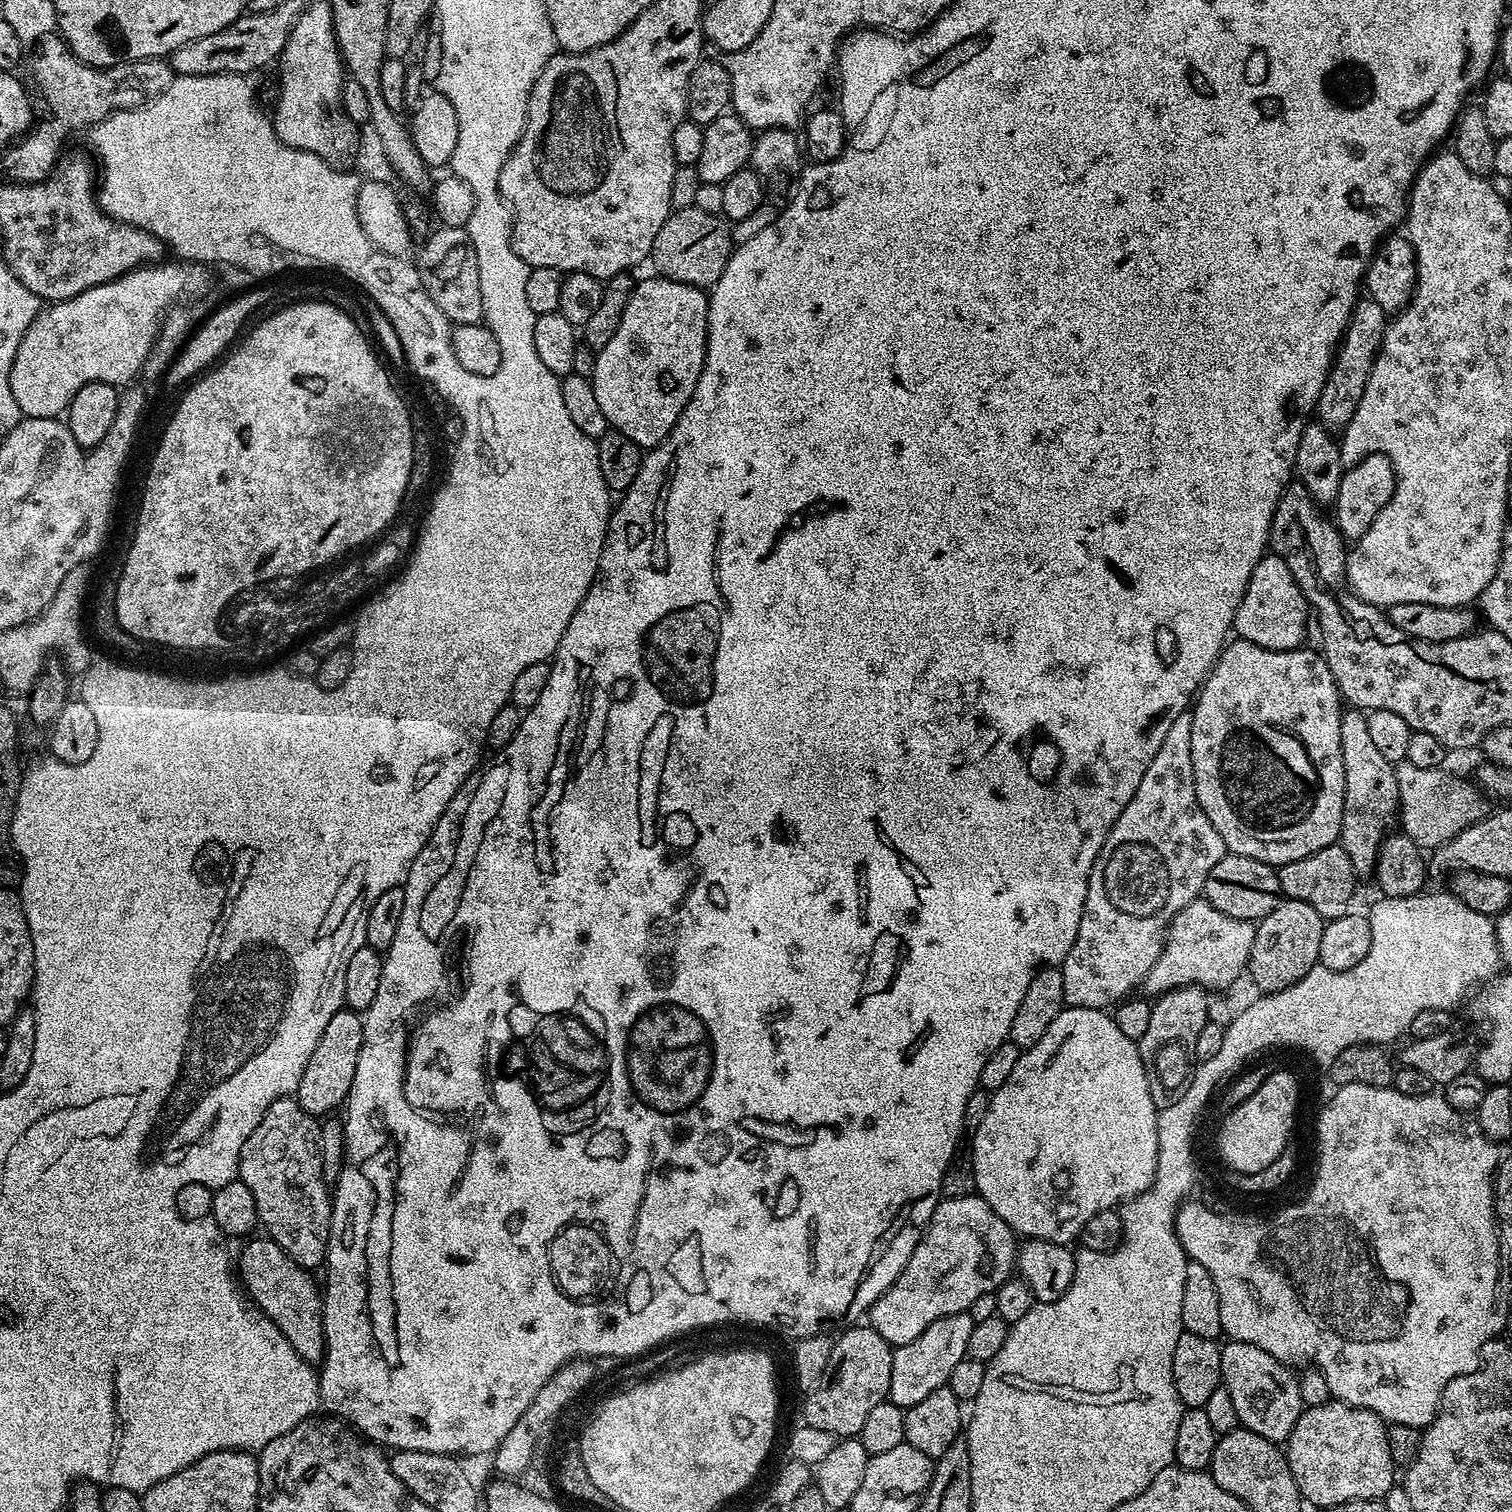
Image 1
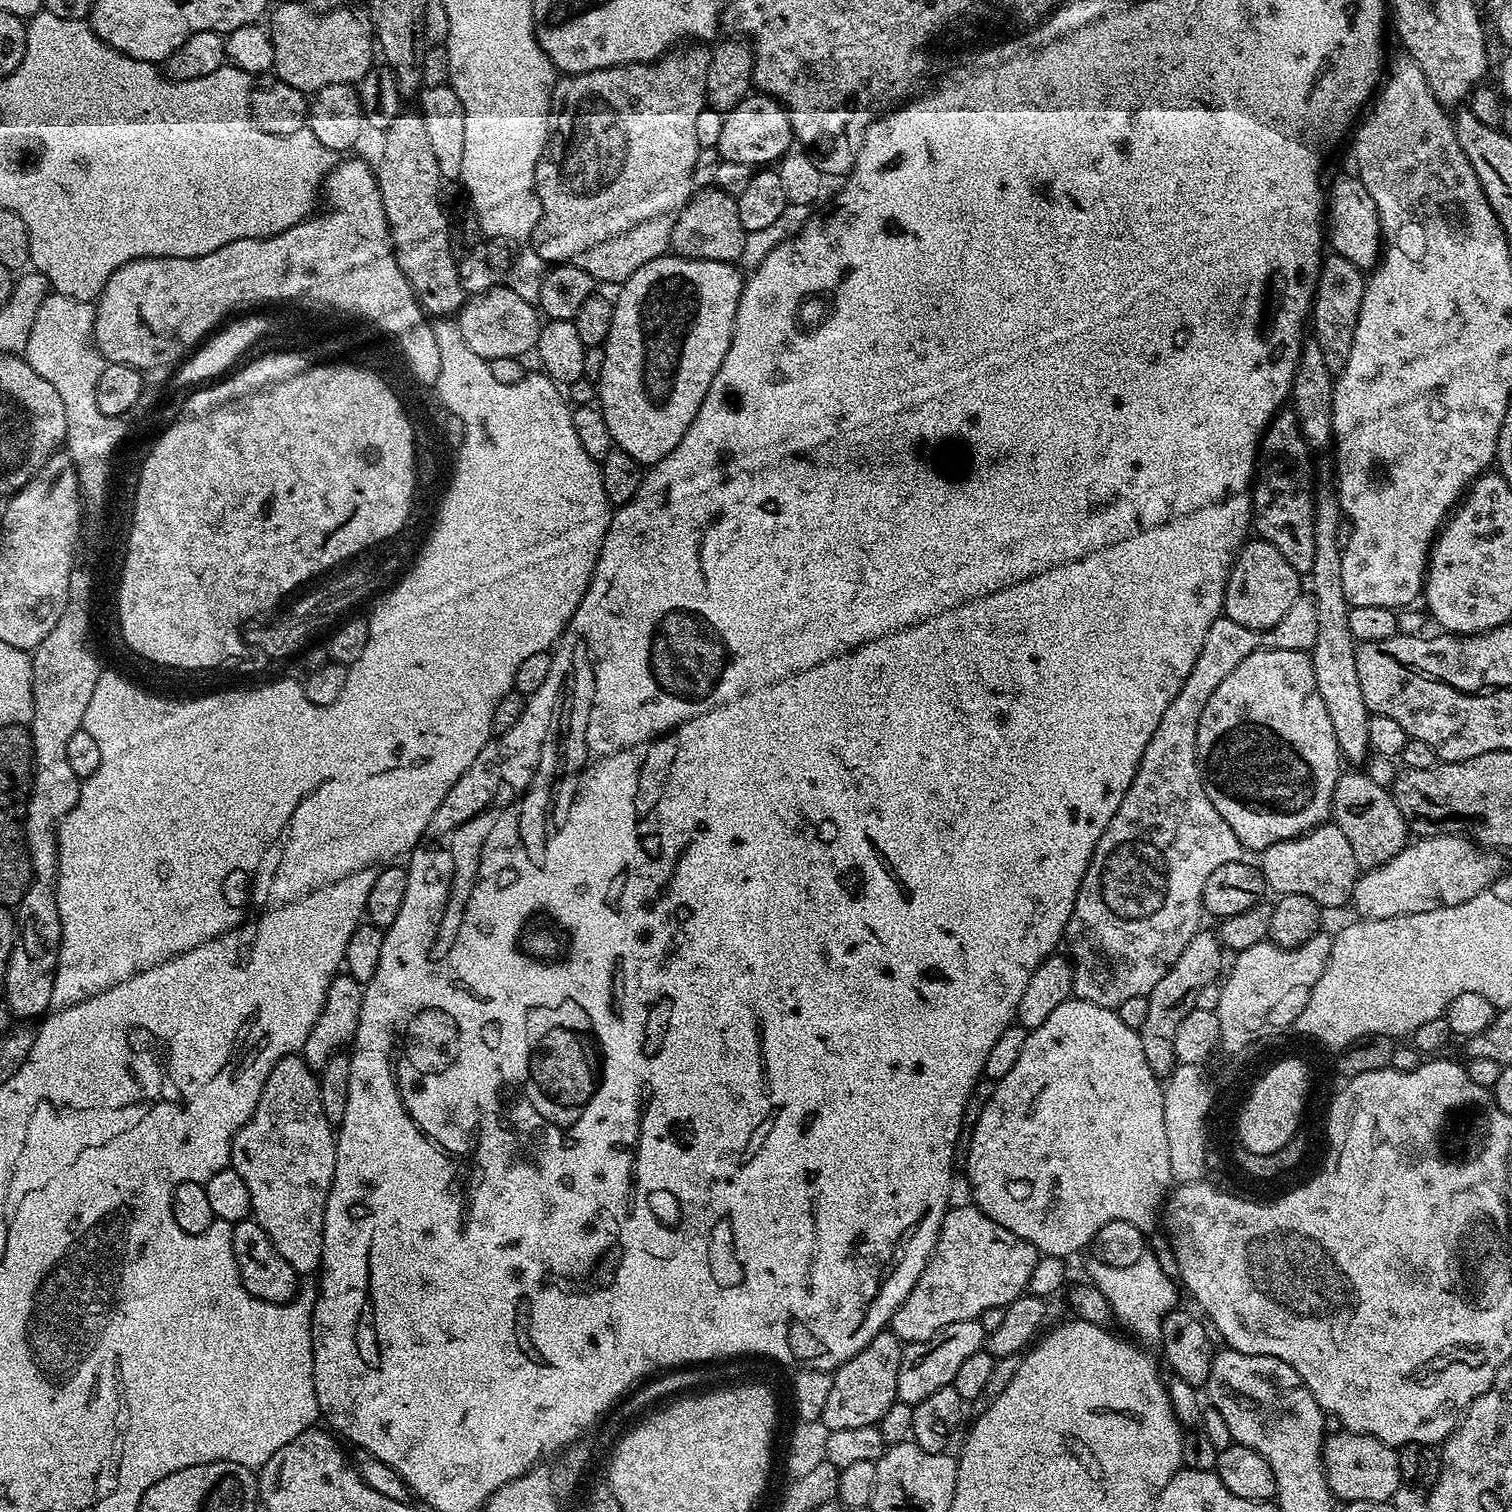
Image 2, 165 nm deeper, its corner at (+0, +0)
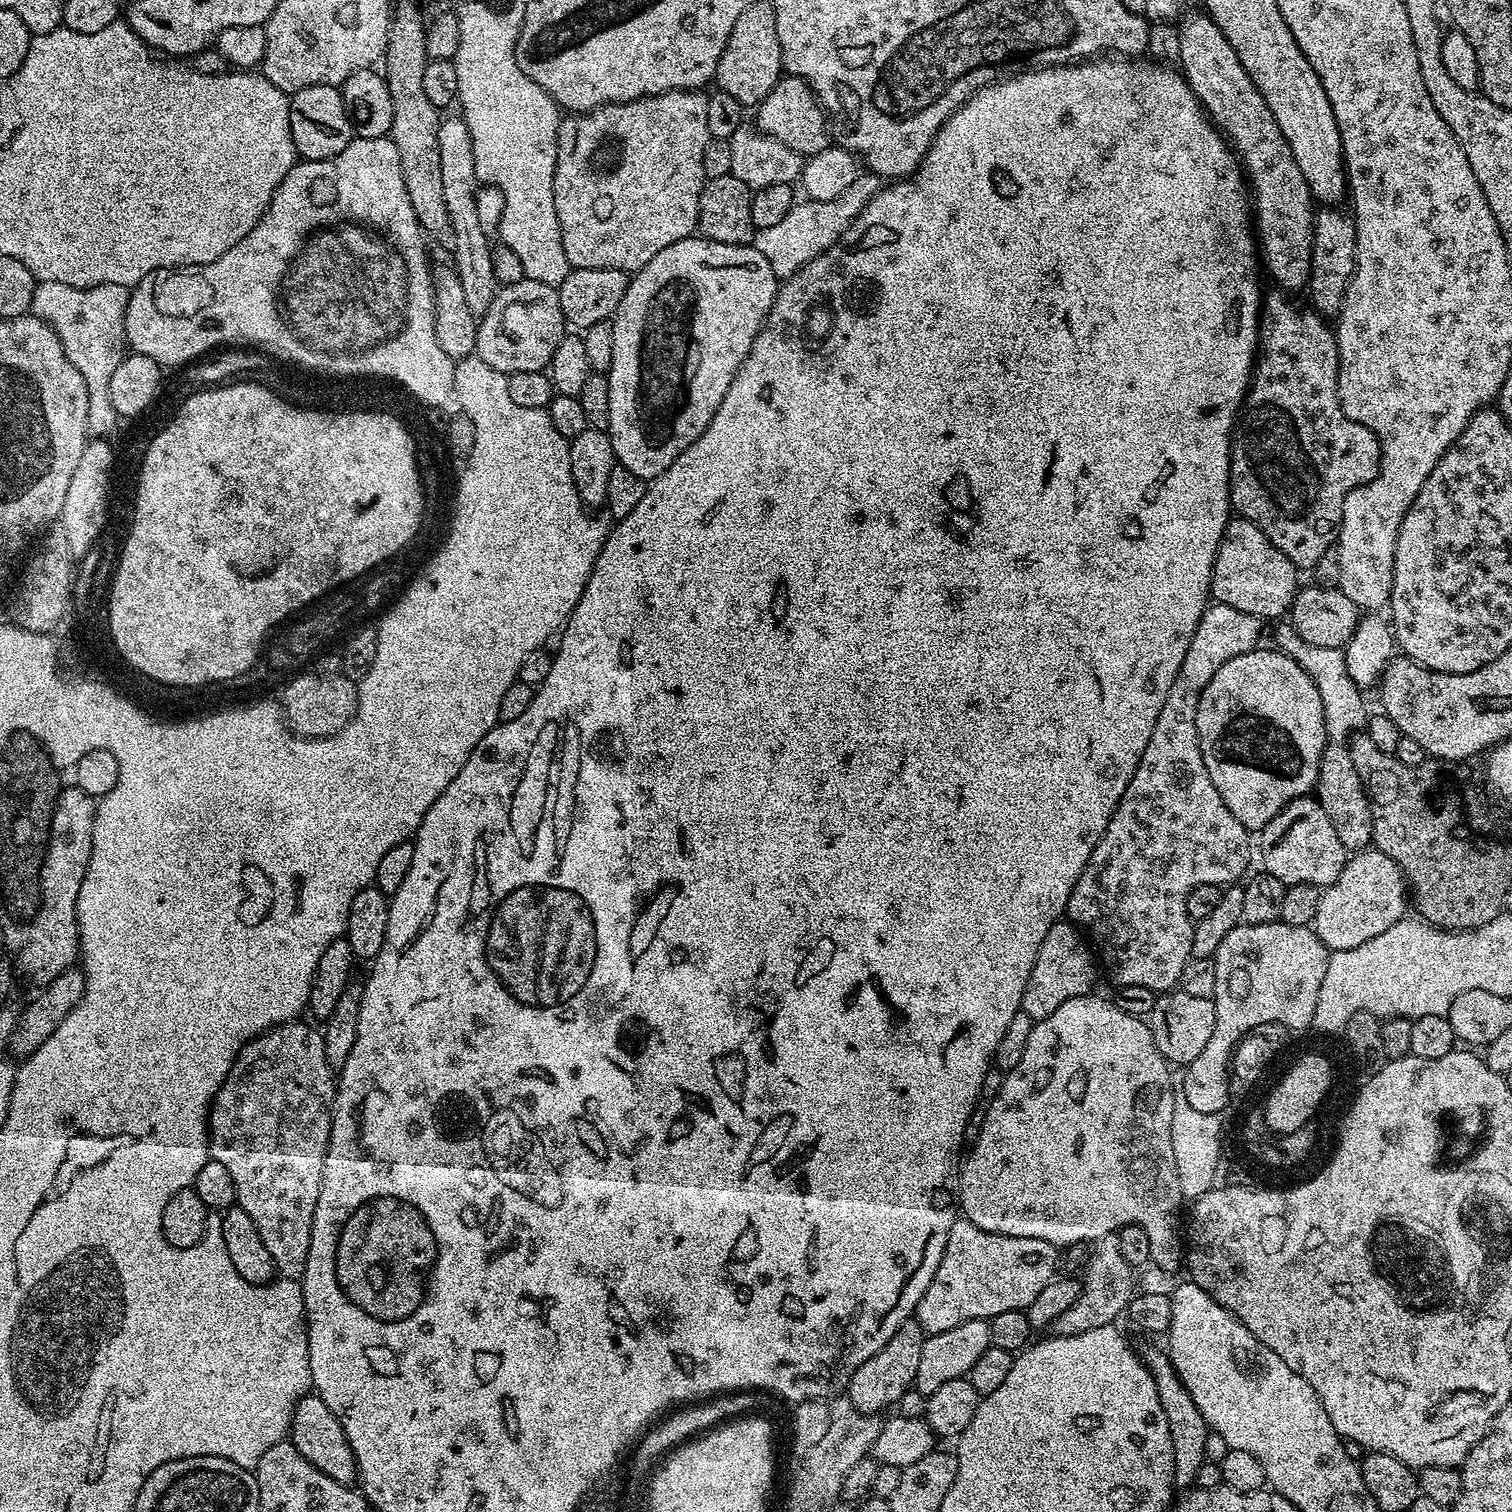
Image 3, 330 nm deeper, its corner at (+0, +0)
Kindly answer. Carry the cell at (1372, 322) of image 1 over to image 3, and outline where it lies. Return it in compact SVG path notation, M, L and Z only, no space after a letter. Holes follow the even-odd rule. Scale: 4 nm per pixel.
M1324 206L1316 212L1316 224L1312 228L1312 257L1310 258L1310 278L1306 295L1309 296L1311 307L1325 318L1336 318L1340 315L1340 307L1348 289L1350 278L1356 265L1356 221L1347 211L1339 212L1336 206Z

